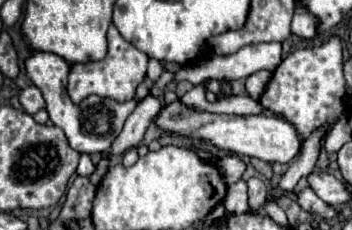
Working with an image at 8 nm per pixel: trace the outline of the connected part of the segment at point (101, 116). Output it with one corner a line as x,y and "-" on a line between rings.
34,50
26,58
24,64
26,64
28,78
32,80
32,84
36,88
40,88
40,92
46,100
46,110
50,114
50,120
66,132
70,146
80,154
102,154
102,152
106,152
106,148
110,148
110,140
114,140
114,136
118,136
118,132
122,130
122,124
132,114
132,110
138,106
138,100
116,102
116,100
100,98
100,96
88,96
82,104
76,106
68,98
68,92
66,92
66,80
68,80
70,66
64,58
60,58
58,54
52,54
52,52

